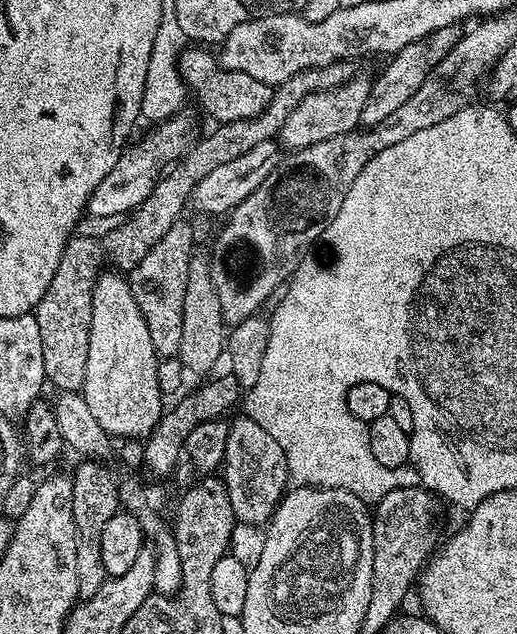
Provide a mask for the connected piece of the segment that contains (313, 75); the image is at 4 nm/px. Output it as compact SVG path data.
M351 61L338 62L324 67L309 68L307 71L289 77L287 81L272 90L269 105L257 118L221 123L212 126L212 131L204 139L197 140L198 138L196 138L190 147L166 168L165 174L156 180L155 187L145 197L144 203L128 214L122 220L124 223L120 227L113 228L103 240L99 240L95 235L72 234L61 253L61 261L57 261L57 273L53 273L53 277L47 280L45 293L39 297L39 302L35 304L33 312L37 325L41 329L41 353L45 357L46 382L50 386L52 383L60 392L82 392L83 390L85 361L89 357L89 325L93 317L93 289L101 272L106 268L103 266L106 265L107 259L124 269L130 269L139 264L141 257L145 257L145 253L149 253L149 249L153 249L153 245L157 245L157 241L161 241L161 237L165 237L165 233L169 233L169 229L173 229L173 225L180 222L182 215L179 214L186 209L187 203L189 207L192 202L197 189L197 181L203 180L220 165L226 165L228 161L233 161L234 158L249 153L249 149L262 143L271 143L280 134L282 126L289 118L289 113L300 106L303 99L319 92L334 91L336 88L347 85L356 74L355 65Z

